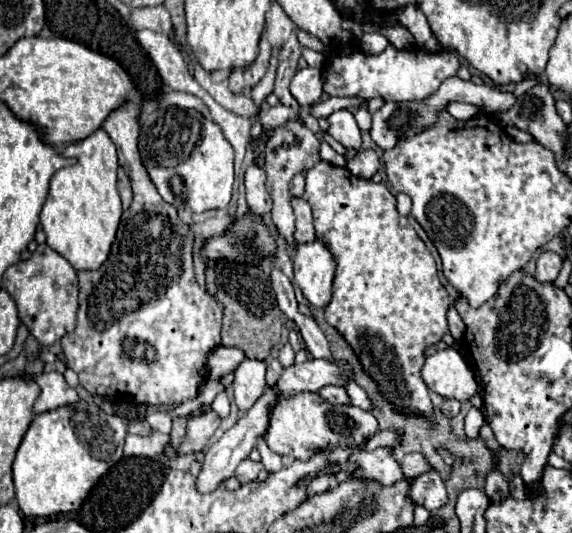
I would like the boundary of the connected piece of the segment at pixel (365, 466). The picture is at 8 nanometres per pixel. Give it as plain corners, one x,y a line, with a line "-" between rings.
378,448
372,452
356,452
352,460
360,464
360,468
354,472
356,478
378,480
384,486
390,486
402,478
402,468
398,466
394,454
390,454
386,448

